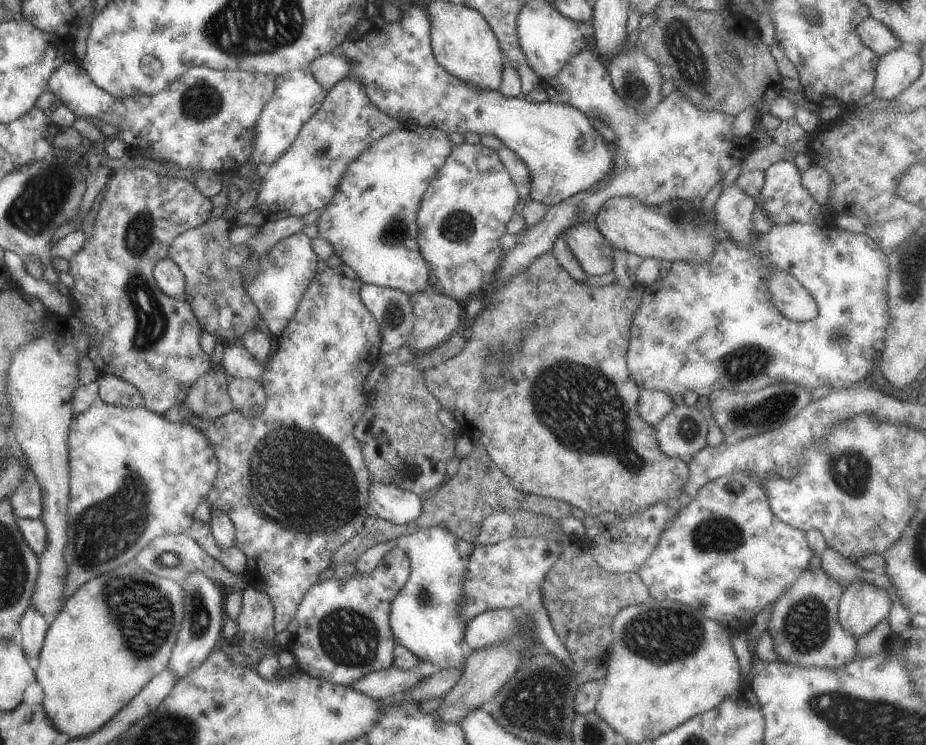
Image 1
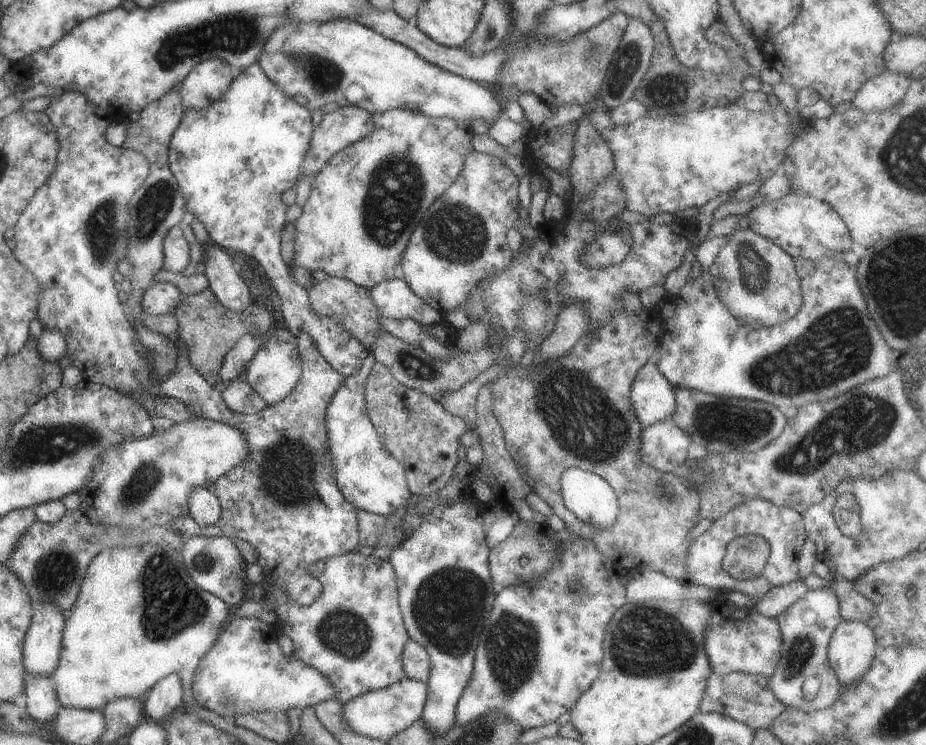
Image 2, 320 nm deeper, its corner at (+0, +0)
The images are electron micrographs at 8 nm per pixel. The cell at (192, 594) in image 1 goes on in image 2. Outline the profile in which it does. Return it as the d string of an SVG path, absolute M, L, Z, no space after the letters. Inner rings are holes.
M177 672L163 676L145 694L142 700L142 712L155 723L165 720L171 712L182 706L182 691Z

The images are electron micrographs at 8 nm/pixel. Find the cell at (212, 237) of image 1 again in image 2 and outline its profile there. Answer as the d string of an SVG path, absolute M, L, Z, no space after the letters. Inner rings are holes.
M175 225L163 238L162 268L173 273L185 272L190 264L189 246L180 227Z

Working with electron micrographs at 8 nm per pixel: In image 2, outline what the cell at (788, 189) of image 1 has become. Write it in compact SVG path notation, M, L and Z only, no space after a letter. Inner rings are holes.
M789 192L778 200L759 202L746 214L743 224L779 246L791 258L803 258L810 263L837 251L844 253L852 244L845 224L829 204L797 192Z

